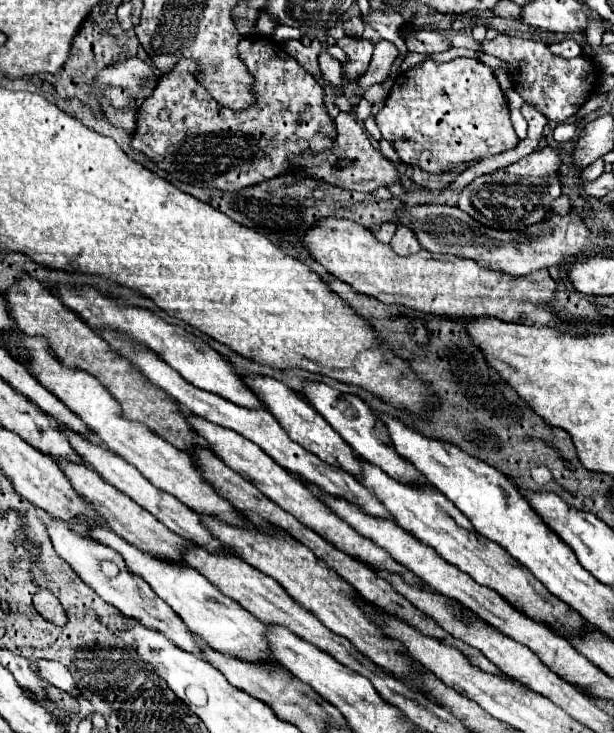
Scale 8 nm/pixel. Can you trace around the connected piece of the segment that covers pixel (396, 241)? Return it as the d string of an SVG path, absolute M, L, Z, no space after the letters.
M398 226L390 246L398 256L410 256L410 254L416 254L420 250L420 244L416 242L416 236L412 234L412 230L408 230L404 226Z

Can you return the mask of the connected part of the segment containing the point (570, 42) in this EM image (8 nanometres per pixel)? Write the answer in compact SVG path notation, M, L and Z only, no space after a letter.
M564 38L564 40L556 42L556 44L552 44L550 50L552 50L554 54L558 54L558 56L566 56L566 58L582 54L582 46L580 46L574 38Z

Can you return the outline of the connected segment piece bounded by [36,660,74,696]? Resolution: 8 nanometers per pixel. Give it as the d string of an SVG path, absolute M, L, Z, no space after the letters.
M38 660L36 662L38 676L46 680L50 686L56 686L58 690L70 692L74 696L74 684L72 684L72 674L60 664L60 662L50 662L50 660Z

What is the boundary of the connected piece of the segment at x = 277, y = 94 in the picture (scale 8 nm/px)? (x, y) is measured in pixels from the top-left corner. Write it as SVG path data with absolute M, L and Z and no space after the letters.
M246 36L246 38L242 38L240 42L238 42L238 54L240 54L240 60L246 64L246 68L248 68L248 72L252 74L252 78L254 78L254 86L252 86L252 94L256 96L256 100L254 100L254 104L250 106L250 108L246 108L246 110L230 110L230 108L224 108L224 106L220 106L214 98L212 98L212 94L200 84L200 82L196 82L198 80L198 76L196 76L196 72L200 70L200 64L198 62L190 62L190 60L180 60L170 72L166 72L166 74L162 74L160 78L158 78L158 84L156 84L156 88L154 88L154 92L142 102L142 106L138 108L138 112L136 112L136 130L134 130L134 136L132 136L132 150L136 150L136 152L142 152L146 158L150 158L160 170L164 170L164 172L168 172L172 178L176 178L176 180L180 180L180 182L184 182L184 184L192 184L192 186L198 186L198 188L216 188L216 190L242 190L244 186L254 186L254 182L262 182L262 180L268 180L268 178L274 178L274 176L280 176L280 174L286 174L286 172L290 172L292 168L288 168L288 156L290 154L304 154L304 152L314 152L314 154L320 154L320 152L326 152L326 150L330 150L332 148L332 142L336 140L336 128L334 128L334 122L332 122L332 118L328 116L328 112L326 112L326 106L324 106L324 94L322 94L322 88L320 88L320 84L292 58L292 56L288 56L284 50L282 50L282 46L280 44L276 44L276 42L272 42L272 40L266 40L266 38L262 38L262 36Z

